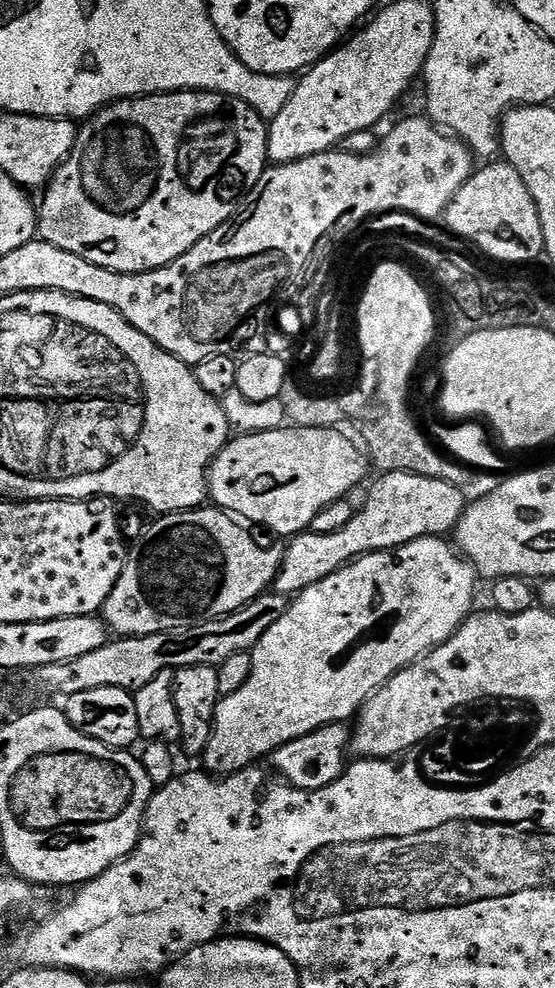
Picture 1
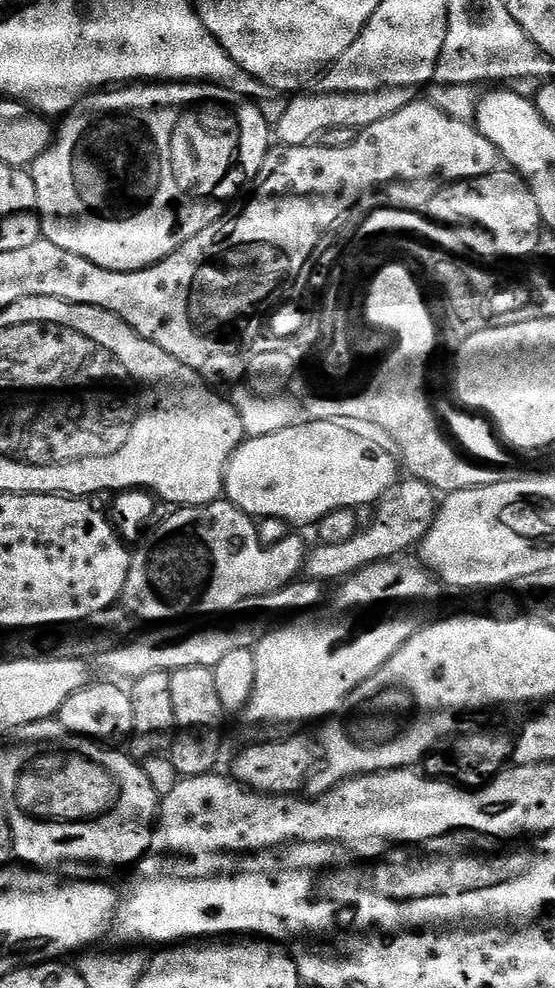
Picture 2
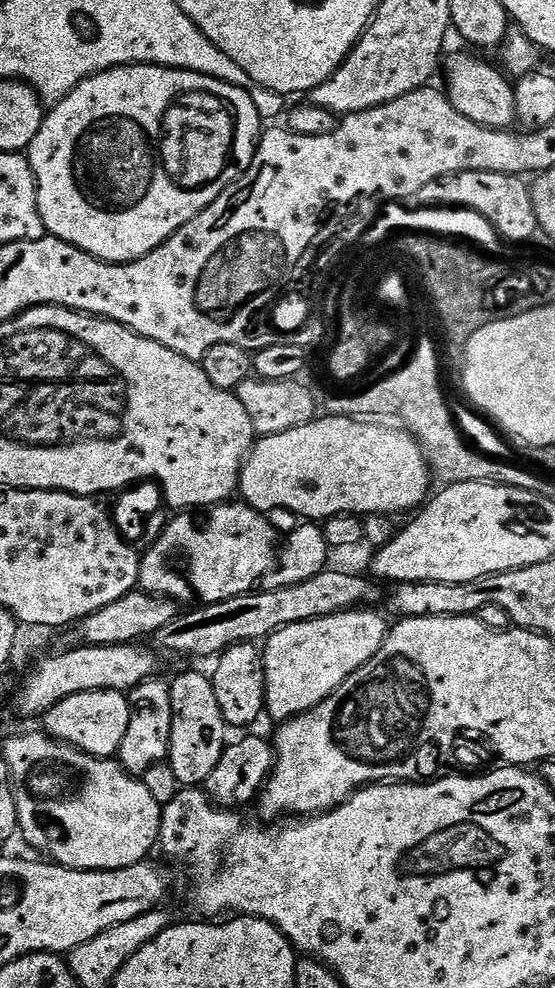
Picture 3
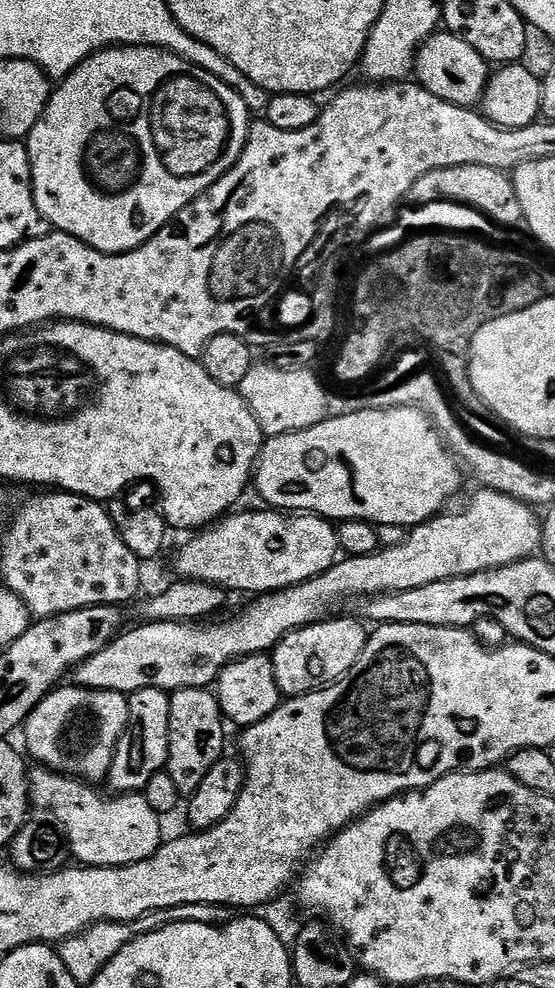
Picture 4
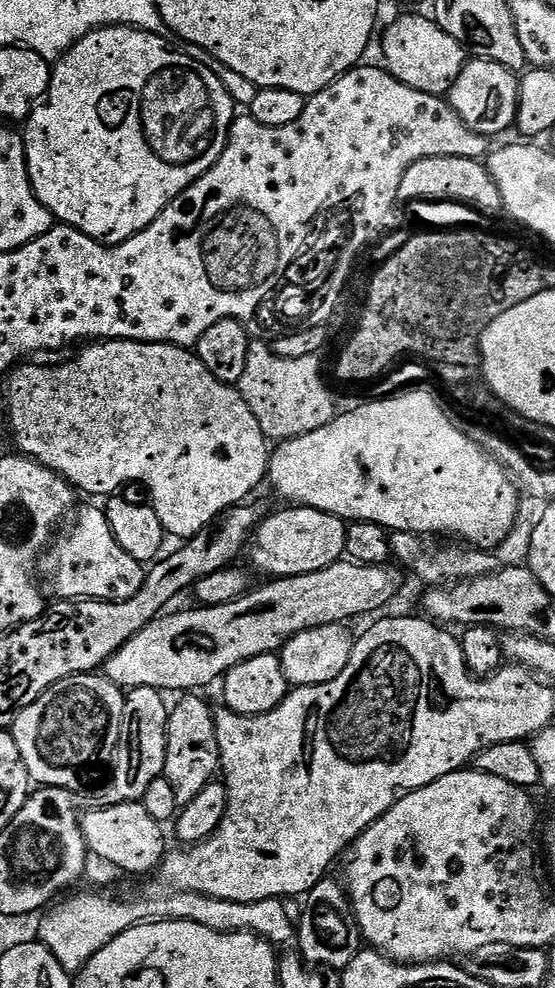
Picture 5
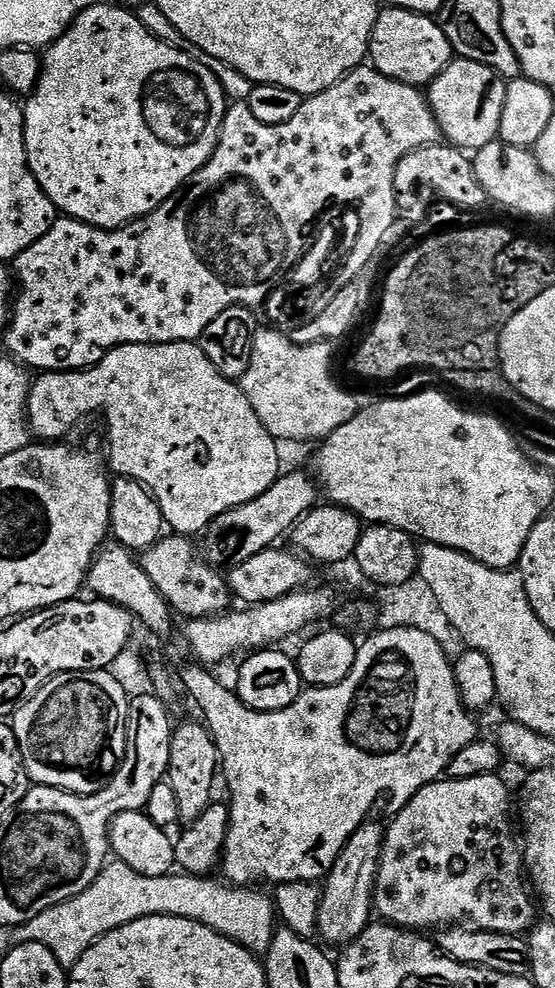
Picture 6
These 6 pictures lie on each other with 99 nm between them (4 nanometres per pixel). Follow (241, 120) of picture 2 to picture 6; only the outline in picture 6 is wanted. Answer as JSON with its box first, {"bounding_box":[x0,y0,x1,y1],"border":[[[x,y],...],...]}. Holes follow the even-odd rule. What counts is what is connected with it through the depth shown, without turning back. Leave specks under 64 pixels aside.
{"bounding_box":[23,2,230,229],"border":[[[98,2],[82,10],[82,14],[74,18],[69,28],[53,44],[48,45],[40,61],[40,77],[36,83],[36,89],[30,93],[27,100],[23,105],[24,141],[28,165],[38,186],[42,186],[42,190],[50,198],[57,213],[74,220],[81,220],[82,223],[95,228],[111,229],[122,228],[125,224],[131,224],[133,220],[143,220],[155,208],[162,206],[176,195],[188,183],[190,177],[198,174],[198,170],[202,170],[202,166],[210,162],[220,141],[222,122],[230,103],[228,97],[224,95],[218,78],[214,78],[214,74],[210,74],[210,70],[206,70],[202,62],[194,62],[190,54],[182,54],[182,50],[174,50],[174,46],[159,40],[140,21],[135,11],[127,12],[116,4],[104,4],[104,2]]]}

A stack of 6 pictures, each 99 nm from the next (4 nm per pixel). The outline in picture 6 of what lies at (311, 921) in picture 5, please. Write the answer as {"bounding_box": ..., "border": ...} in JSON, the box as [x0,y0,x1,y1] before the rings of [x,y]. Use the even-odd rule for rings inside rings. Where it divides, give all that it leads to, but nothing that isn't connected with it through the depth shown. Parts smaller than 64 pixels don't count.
{"bounding_box":[316,822,385,946],"border":[[[366,822],[342,846],[342,854],[334,862],[322,884],[316,930],[325,945],[343,946],[362,934],[374,920],[374,897],[380,859],[384,849],[385,825]]]}

